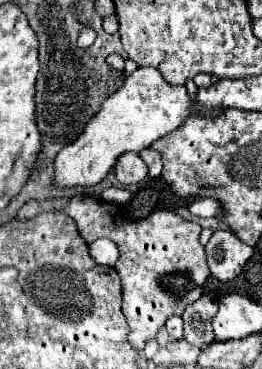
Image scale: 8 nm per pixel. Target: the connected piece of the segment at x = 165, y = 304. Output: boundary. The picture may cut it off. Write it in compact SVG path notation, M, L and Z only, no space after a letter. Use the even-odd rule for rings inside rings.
M76 195L68 199L62 197L62 199L46 199L46 201L28 201L18 211L16 219L26 221L36 217L40 211L52 211L52 209L68 213L76 221L76 227L88 245L100 237L106 237L118 245L120 257L114 269L122 279L122 311L130 327L128 341L138 351L144 349L144 343L158 333L158 329L166 323L168 317L182 315L186 306L193 303L192 287L202 287L204 281L210 277L210 269L206 265L206 253L198 241L202 227L198 223L182 219L180 215L174 215L172 211L162 209L162 211L154 211L142 221L126 221L116 205L98 201L94 197ZM168 275L186 275L188 285L184 287L184 291L166 289L162 279ZM187 292L191 297L185 297Z

